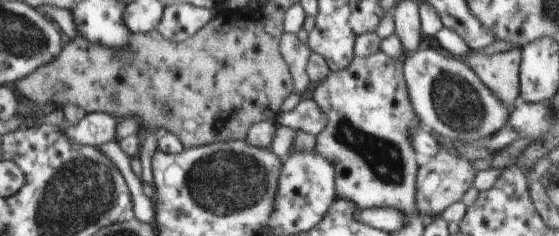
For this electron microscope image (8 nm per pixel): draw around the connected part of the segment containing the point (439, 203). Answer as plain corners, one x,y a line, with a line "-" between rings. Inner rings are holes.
442,150
438,155
430,157
430,161
417,170
415,203
418,212
426,220
441,215
451,204
463,199
464,193
473,186
476,174
472,162
462,156
458,158

